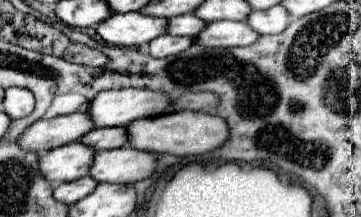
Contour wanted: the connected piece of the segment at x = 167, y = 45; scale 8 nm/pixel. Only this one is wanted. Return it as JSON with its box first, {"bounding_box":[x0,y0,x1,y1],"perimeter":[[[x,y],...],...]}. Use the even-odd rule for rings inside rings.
{"bounding_box":[147,34,193,58],"perimeter":[[[163,34],[155,40],[149,42],[147,52],[153,58],[167,58],[173,54],[179,54],[183,50],[187,50],[193,44],[193,38],[185,38],[185,36],[171,36],[171,34]]]}

